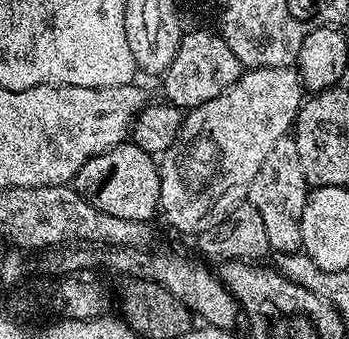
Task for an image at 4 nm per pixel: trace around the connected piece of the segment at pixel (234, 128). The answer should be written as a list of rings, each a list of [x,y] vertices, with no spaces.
[[[259,68],[250,69],[242,72],[242,75],[235,84],[228,89],[227,92],[223,92],[216,96],[215,99],[208,100],[207,103],[197,105],[196,108],[188,110],[186,115],[182,118],[181,131],[179,134],[179,140],[173,146],[170,146],[166,150],[165,156],[162,158],[160,164],[161,170],[161,185],[160,185],[160,201],[161,201],[161,213],[166,219],[179,231],[183,233],[194,233],[194,235],[200,235],[207,230],[214,229],[219,226],[225,219],[234,212],[240,206],[249,195],[250,185],[254,182],[255,175],[258,174],[259,167],[262,166],[263,161],[266,159],[268,152],[272,147],[275,147],[275,143],[279,141],[283,136],[286,136],[290,129],[296,122],[297,112],[303,104],[303,86],[300,81],[300,74],[294,68]]]

